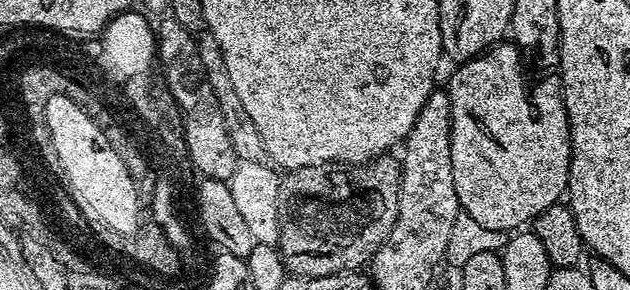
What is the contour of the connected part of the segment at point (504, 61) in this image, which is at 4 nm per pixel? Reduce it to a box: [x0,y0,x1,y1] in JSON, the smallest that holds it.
[449,43,571,234]

